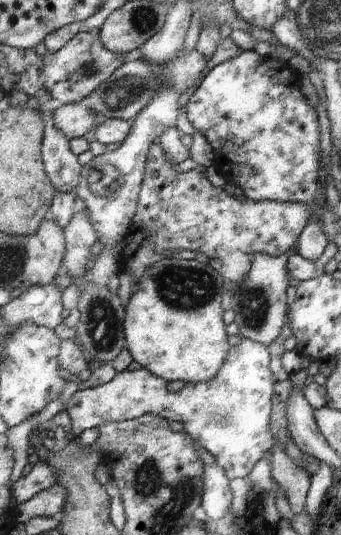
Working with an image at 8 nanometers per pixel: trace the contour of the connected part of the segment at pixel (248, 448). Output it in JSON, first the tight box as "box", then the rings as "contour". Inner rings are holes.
{"box":[67,336,276,480],"contour":[[[243,336],[240,344],[232,346],[231,353],[228,354],[227,365],[224,366],[224,369],[222,372],[220,372],[219,376],[214,378],[214,380],[211,382],[186,384],[182,390],[170,391],[168,386],[171,382],[168,382],[166,378],[156,376],[151,370],[143,367],[137,371],[124,371],[123,373],[118,373],[112,381],[106,383],[105,385],[100,385],[99,387],[92,387],[80,391],[78,390],[68,403],[67,412],[71,416],[73,423],[72,432],[75,433],[78,438],[80,438],[80,436],[82,436],[82,434],[84,434],[84,432],[90,428],[92,428],[92,430],[94,430],[94,428],[102,428],[102,426],[104,426],[104,424],[108,424],[108,422],[126,422],[129,420],[138,420],[138,418],[142,418],[142,416],[146,416],[147,414],[155,414],[156,416],[167,418],[171,423],[175,421],[182,422],[185,426],[185,431],[190,433],[196,439],[196,442],[199,445],[214,454],[214,456],[216,456],[217,462],[224,467],[226,474],[228,474],[231,480],[236,480],[236,478],[246,478],[246,476],[249,476],[255,469],[255,466],[259,464],[262,458],[264,458],[264,454],[266,454],[266,452],[268,452],[268,450],[270,450],[273,447],[273,444],[276,442],[275,431],[272,430],[272,396],[274,396],[274,381],[275,378],[272,372],[272,354],[270,354],[270,348],[264,343]]]}

